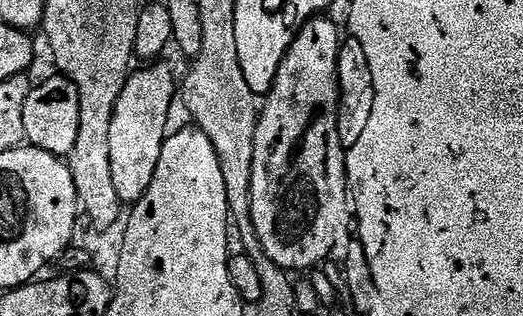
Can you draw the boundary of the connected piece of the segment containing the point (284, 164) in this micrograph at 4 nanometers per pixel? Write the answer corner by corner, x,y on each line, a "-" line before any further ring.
316,16
310,18
304,26
300,26
299,33
296,34
289,52
281,60
277,68
277,76
273,80
273,88
265,95
259,111
259,123
255,129
255,151
253,152
253,184
251,185
251,219
257,240
273,260
282,270
294,272
294,270
305,270
311,272
316,268
322,267
328,261
327,257
331,254
331,249
339,242
339,233
343,230
343,221
349,218
349,183
347,180
346,156
343,153
341,136
338,130
339,118
339,53
341,47
341,32
333,24
330,16

